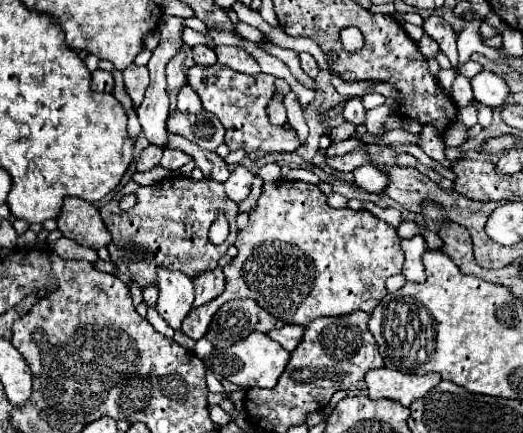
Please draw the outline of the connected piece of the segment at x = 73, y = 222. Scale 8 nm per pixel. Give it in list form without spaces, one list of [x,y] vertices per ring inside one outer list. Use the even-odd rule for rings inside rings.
[[[68,197],[64,201],[62,213],[58,215],[58,229],[64,237],[96,251],[110,241],[110,233],[96,205],[78,197]]]

